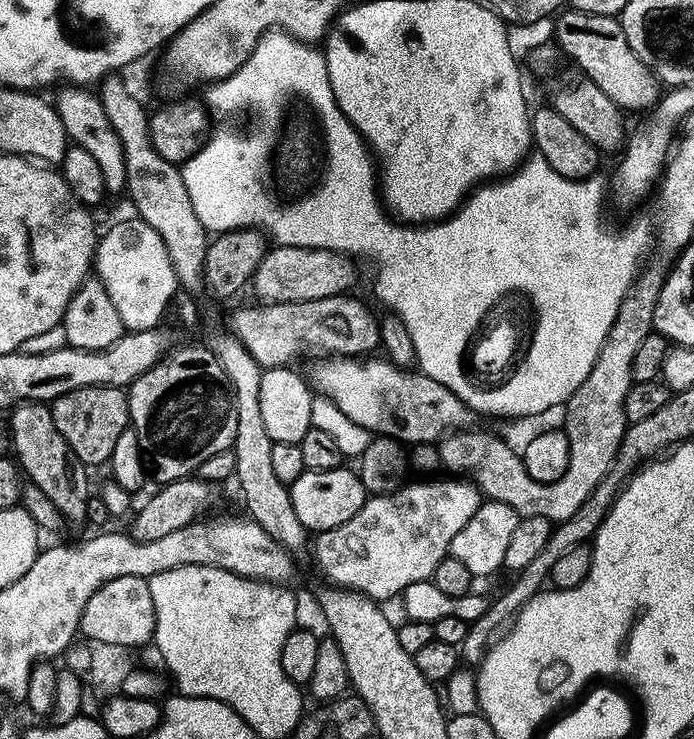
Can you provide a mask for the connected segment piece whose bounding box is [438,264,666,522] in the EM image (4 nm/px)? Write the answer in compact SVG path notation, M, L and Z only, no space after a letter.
M652 264L647 268L648 265L637 275L632 287L629 288L628 295L624 297L622 306L616 315L616 320L612 324L612 329L608 331L608 338L604 341L602 350L596 359L596 364L586 378L586 382L582 382L582 386L578 386L576 391L574 397L574 405L576 404L576 436L574 432L574 443L570 450L570 466L566 470L566 474L562 474L562 478L558 482L550 482L549 484L522 478L521 453L517 449L515 452L502 437L495 436L492 432L456 430L443 437L438 444L441 465L445 469L448 467L452 471L449 473L453 477L464 477L471 480L487 499L506 502L513 510L519 512L521 517L541 516L553 522L569 520L582 504L594 494L596 487L608 477L608 472L611 470L620 449L624 431L629 426L627 414L624 412L624 403L634 383L636 355L641 342L654 330L652 326L654 306L658 302L658 294L664 285L666 268L665 265L660 264Z

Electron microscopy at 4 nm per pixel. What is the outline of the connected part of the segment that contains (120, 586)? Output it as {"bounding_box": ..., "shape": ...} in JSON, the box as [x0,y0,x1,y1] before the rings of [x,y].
{"bounding_box":[80,578,158,647],"shape":[[[114,578],[106,582],[99,588],[93,596],[86,602],[84,613],[80,619],[80,632],[87,639],[100,639],[104,643],[121,644],[124,647],[142,646],[148,640],[153,639],[158,627],[158,609],[156,603],[152,601],[152,586],[148,580],[142,578]]]}

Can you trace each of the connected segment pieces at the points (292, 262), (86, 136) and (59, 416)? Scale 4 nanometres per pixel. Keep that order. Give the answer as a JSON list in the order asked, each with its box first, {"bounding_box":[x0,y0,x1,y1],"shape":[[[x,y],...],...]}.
[{"bounding_box":[250,246,352,304],"shape":[[[276,246],[265,251],[262,262],[257,266],[255,274],[250,281],[251,291],[256,291],[261,301],[269,304],[290,304],[301,300],[317,300],[318,298],[330,298],[349,291],[348,283],[352,280],[351,259],[345,258],[341,253],[328,252],[324,248],[286,248]]]},{"bounding_box":[54,86,128,193],"shape":[[[84,86],[64,87],[59,89],[61,92],[57,94],[56,100],[54,99],[54,107],[58,118],[62,118],[62,126],[66,130],[69,141],[75,147],[86,150],[86,154],[91,154],[94,162],[98,162],[98,166],[102,169],[104,187],[109,193],[123,193],[128,183],[124,147],[114,126],[110,126],[110,118],[106,118],[106,110],[102,106],[99,95]]]},{"bounding_box":[50,388,130,466],"shape":[[[79,388],[51,401],[50,407],[54,426],[58,426],[70,450],[74,450],[74,454],[86,466],[107,465],[118,438],[122,438],[122,434],[130,428],[128,398],[119,388]]]}]

